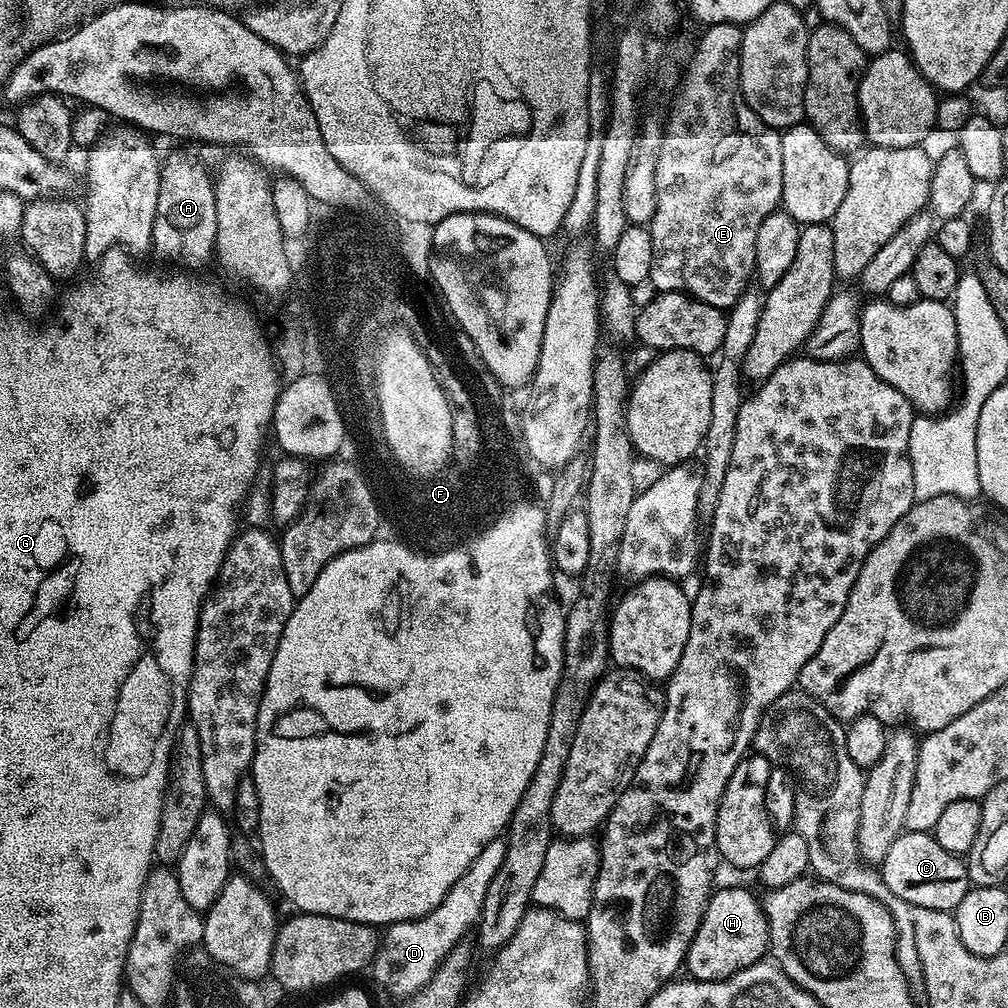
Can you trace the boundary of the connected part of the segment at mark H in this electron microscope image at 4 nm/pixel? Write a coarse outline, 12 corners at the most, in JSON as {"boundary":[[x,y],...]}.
{"boundary":[[744,888],[709,895],[688,947],[694,980],[725,980],[769,951]]}

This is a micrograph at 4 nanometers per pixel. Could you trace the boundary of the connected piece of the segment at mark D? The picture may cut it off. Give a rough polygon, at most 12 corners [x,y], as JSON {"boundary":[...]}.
{"boundary":[[506,839],[492,840],[434,910],[387,925],[376,980],[413,996],[484,909]]}

